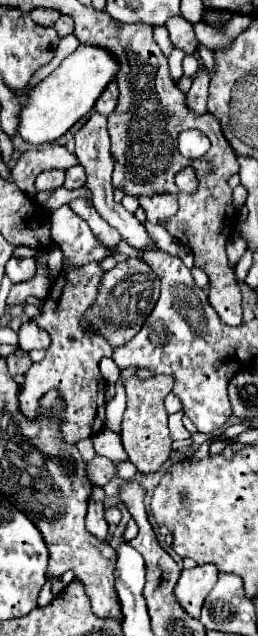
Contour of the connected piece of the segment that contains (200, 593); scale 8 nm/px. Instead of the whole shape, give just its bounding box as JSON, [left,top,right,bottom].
[175,565,217,617]

